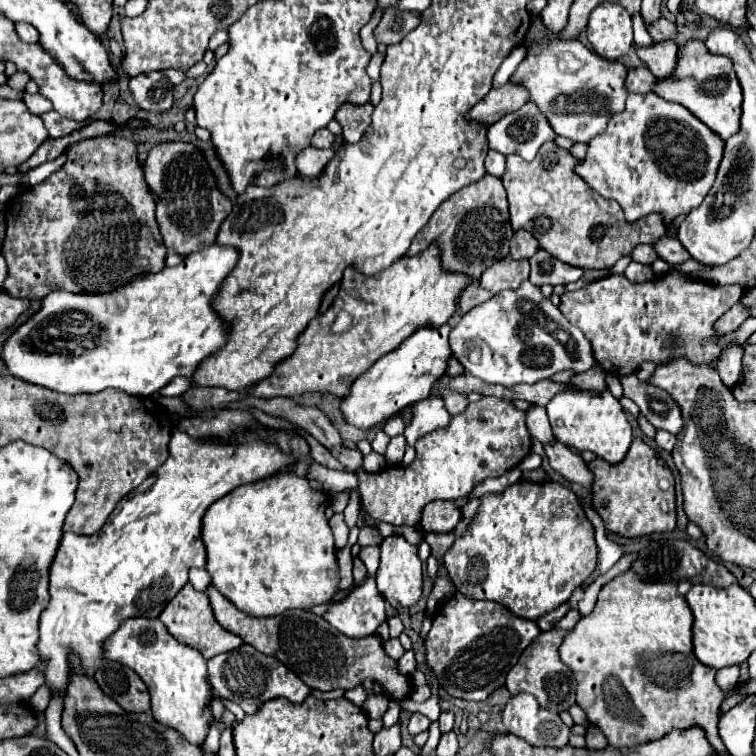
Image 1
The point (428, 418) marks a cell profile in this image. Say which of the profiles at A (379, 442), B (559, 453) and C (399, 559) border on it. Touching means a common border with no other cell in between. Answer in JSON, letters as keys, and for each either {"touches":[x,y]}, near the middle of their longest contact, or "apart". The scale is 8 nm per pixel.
{"A":"apart","B":"apart","C":"apart"}

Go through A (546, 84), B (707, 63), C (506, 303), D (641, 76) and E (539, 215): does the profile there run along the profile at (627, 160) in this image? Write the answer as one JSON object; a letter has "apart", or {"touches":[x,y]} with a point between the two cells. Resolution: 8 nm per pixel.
{"A":{"touches":[609,118]},"B":{"touches":[692,112]},"C":"apart","D":{"touches":[639,92]},"E":{"touches":[615,200]}}

